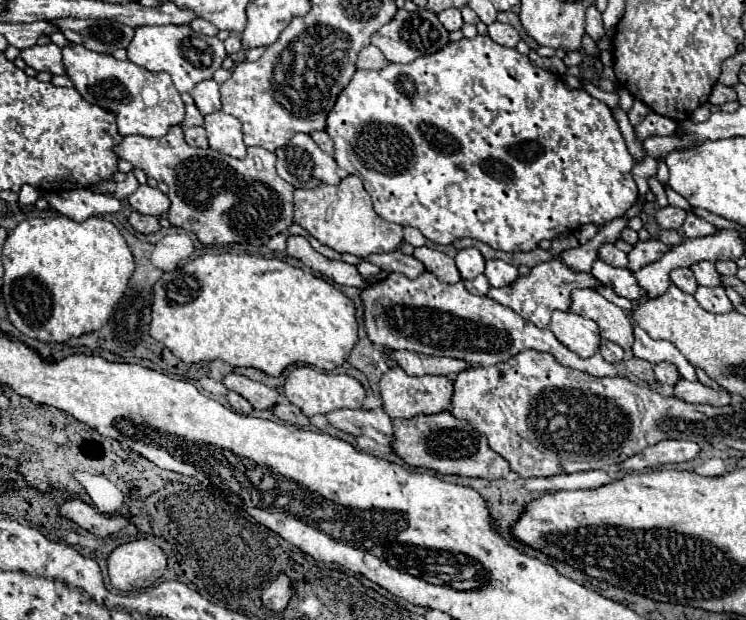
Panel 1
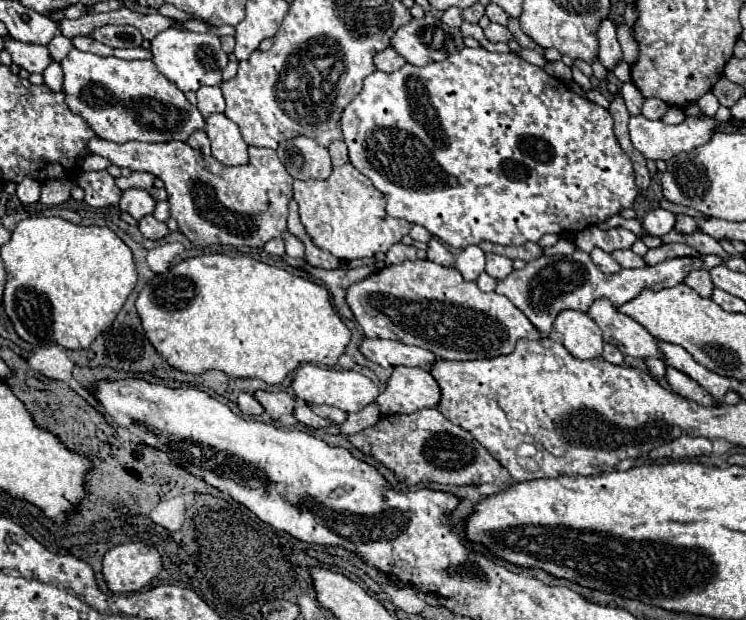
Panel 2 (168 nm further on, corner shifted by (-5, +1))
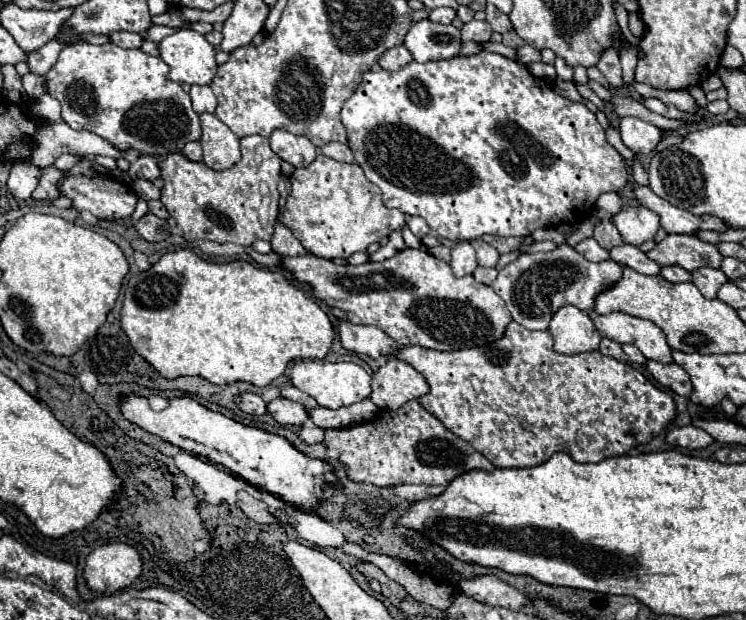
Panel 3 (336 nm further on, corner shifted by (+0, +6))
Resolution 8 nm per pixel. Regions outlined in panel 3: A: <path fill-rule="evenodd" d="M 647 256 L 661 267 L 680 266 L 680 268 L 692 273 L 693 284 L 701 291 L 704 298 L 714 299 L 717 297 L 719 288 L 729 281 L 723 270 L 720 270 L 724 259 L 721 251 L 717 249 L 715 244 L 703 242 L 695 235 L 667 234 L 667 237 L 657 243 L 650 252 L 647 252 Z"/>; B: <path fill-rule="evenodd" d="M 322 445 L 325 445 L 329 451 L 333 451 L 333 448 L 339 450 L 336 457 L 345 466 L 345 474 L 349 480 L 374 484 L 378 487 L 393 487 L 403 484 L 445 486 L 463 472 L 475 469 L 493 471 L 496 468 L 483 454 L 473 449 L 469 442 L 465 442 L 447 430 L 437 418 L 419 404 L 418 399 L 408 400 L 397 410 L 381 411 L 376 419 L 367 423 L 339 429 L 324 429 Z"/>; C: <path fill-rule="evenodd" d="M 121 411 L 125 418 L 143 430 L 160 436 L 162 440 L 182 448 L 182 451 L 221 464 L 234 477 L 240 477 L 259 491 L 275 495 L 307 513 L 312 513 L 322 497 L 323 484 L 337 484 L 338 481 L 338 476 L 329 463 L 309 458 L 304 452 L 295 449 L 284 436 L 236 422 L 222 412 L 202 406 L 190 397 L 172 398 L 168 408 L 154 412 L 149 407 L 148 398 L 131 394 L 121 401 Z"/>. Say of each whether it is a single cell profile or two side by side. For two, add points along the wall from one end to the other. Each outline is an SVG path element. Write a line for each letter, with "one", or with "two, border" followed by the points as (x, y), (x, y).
A: two, border (719, 269), (703, 266), (691, 272)
B: one
C: one

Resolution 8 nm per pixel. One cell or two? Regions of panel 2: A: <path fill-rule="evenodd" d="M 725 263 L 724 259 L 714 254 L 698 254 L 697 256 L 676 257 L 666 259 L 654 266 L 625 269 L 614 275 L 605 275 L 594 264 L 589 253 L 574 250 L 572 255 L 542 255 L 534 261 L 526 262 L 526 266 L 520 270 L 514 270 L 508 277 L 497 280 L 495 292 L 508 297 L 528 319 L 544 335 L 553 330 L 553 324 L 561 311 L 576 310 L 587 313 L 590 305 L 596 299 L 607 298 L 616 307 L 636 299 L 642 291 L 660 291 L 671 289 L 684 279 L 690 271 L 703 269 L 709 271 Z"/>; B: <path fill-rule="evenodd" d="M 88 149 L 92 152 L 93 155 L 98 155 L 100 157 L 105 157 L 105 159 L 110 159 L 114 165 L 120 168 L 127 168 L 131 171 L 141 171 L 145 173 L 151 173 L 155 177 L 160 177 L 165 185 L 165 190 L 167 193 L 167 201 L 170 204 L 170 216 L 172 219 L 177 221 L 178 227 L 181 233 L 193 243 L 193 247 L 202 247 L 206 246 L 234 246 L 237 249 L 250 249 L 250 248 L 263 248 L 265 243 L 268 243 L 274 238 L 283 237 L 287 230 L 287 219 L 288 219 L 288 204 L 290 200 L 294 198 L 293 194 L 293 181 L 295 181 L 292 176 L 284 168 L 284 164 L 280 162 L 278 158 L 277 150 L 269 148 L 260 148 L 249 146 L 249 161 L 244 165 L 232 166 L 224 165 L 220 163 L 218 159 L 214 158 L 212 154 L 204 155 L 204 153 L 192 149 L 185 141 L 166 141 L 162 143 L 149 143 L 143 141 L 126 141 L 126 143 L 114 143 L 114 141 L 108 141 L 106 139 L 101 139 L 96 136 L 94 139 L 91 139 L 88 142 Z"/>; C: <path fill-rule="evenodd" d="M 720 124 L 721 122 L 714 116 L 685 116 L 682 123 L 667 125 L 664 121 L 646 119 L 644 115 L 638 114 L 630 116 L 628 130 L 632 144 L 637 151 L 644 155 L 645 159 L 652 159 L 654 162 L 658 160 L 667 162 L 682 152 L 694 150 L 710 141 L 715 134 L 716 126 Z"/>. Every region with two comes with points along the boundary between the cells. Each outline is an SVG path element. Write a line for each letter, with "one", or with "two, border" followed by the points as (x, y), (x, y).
A: one
B: one
C: one

